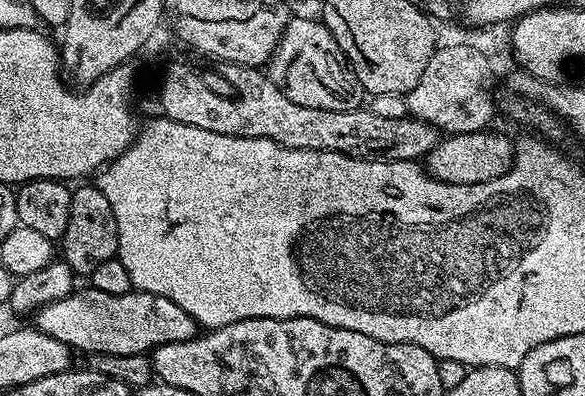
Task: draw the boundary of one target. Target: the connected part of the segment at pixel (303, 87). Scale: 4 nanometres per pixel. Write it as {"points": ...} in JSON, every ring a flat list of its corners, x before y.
{"points":[[291,18,268,64,268,75,296,105,308,105,308,109,357,111,364,103,360,81,346,54,336,45,336,37,332,37,325,23,314,19]]}

